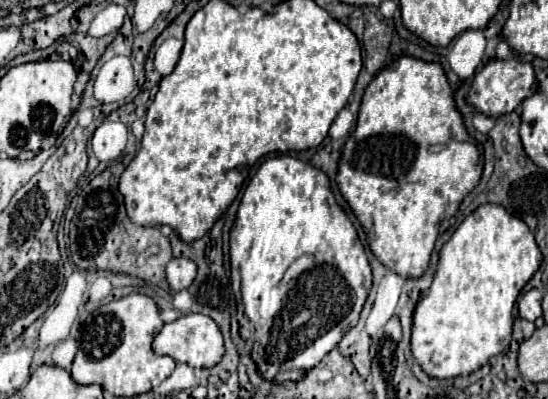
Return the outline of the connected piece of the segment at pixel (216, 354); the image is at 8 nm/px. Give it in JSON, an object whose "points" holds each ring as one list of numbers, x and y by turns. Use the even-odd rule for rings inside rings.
{"points":[[187,314,171,324,165,324,163,330,153,340,153,350,157,354,171,356,177,362,187,362,191,368,213,368,223,360,225,354,223,334,219,326,209,316,203,314]]}

